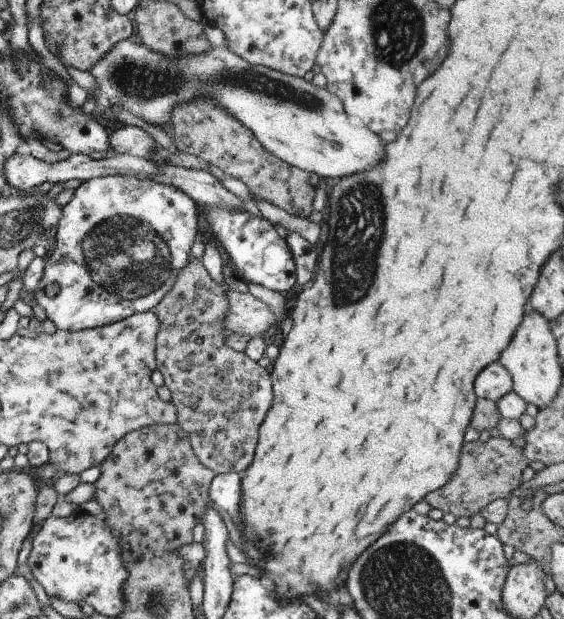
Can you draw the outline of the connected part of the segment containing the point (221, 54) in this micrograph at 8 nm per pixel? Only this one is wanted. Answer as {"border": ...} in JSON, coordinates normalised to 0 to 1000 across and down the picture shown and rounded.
{"border":[[[225,61],[207,66],[186,89],[172,100],[158,118],[168,128],[168,186],[176,191],[179,183],[190,183],[197,173],[215,173],[232,186],[255,192],[268,202],[287,202],[301,195],[303,176],[310,166],[339,163],[342,157],[374,157],[381,170],[402,186],[431,199],[459,226],[459,231],[480,250],[498,260],[527,270],[541,278],[559,279],[569,289],[608,289],[626,279],[654,276],[683,247],[681,228],[651,205],[622,208],[605,163],[587,153],[576,142],[560,141],[553,132],[537,126],[516,124],[482,111],[440,103],[417,86],[399,76],[374,74],[363,86],[353,89],[328,89],[328,92],[293,92],[261,79],[241,61]]]}

